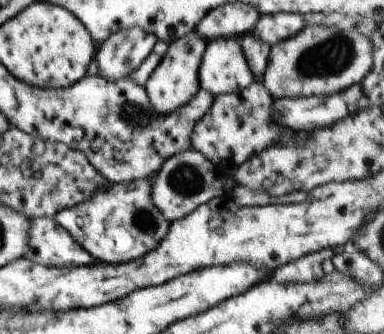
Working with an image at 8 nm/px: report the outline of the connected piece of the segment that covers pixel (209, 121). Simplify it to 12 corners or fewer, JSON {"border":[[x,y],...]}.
{"border":[[262,81],[215,96],[193,149],[230,171],[304,130],[272,120]]}

